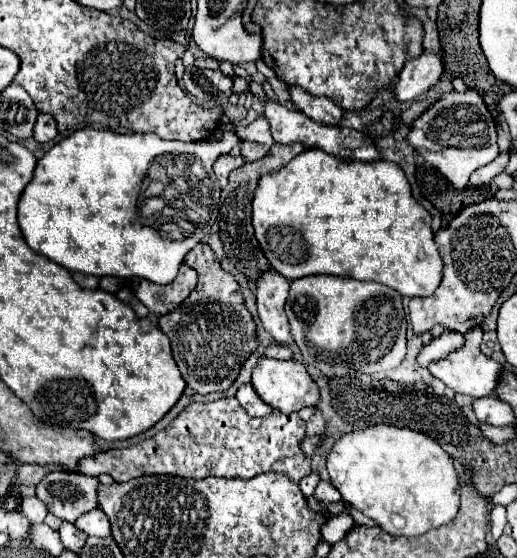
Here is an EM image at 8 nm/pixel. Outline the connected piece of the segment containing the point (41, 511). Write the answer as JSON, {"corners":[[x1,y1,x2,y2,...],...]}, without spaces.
{"corners":[[25,498,21,504,21,512,23,516,27,516,27,520,31,520,31,524,43,524,47,516,47,508,39,498]]}

